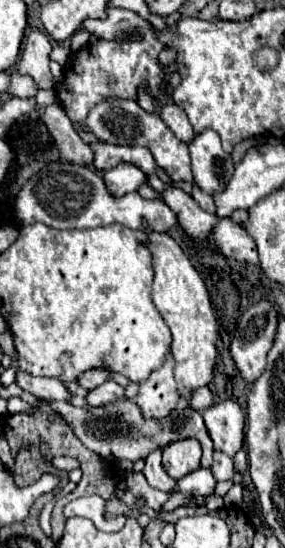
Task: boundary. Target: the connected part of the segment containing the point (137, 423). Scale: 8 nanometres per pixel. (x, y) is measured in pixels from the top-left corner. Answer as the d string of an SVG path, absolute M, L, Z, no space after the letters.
M118 399L116 403L108 403L104 407L74 407L70 403L56 403L48 401L52 411L56 411L76 433L76 437L94 453L106 457L106 459L146 459L152 451L164 449L170 445L170 435L172 441L176 441L176 433L182 433L180 437L194 437L202 445L202 467L212 465L212 439L208 437L208 431L204 427L202 415L190 407L174 409L168 417L164 419L146 419L140 413L140 407L130 401L130 399Z

